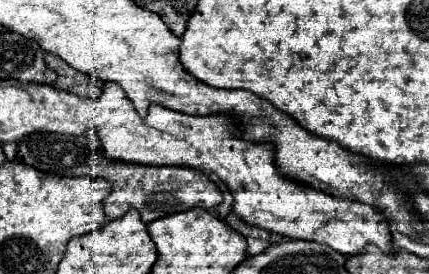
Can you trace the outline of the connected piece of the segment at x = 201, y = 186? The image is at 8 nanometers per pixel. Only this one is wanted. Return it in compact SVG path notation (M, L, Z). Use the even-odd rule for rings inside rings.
M112 164L112 192L104 200L104 212L110 220L120 218L128 208L136 208L142 214L142 220L148 224L162 216L170 216L174 212L184 212L194 206L214 208L222 202L222 194L218 186L202 172L192 172L188 168L176 166L136 166L136 164Z

